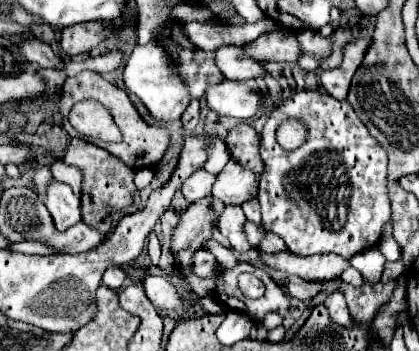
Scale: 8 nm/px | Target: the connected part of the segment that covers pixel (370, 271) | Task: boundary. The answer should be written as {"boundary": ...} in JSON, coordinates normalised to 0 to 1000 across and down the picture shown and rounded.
{"boundary":[[[900,701],[878,707],[878,712],[869,712],[869,718],[835,735],[835,752],[869,786],[869,798],[878,809],[907,803],[916,746],[921,746],[921,735],[912,729],[912,718],[902,712]]]}

